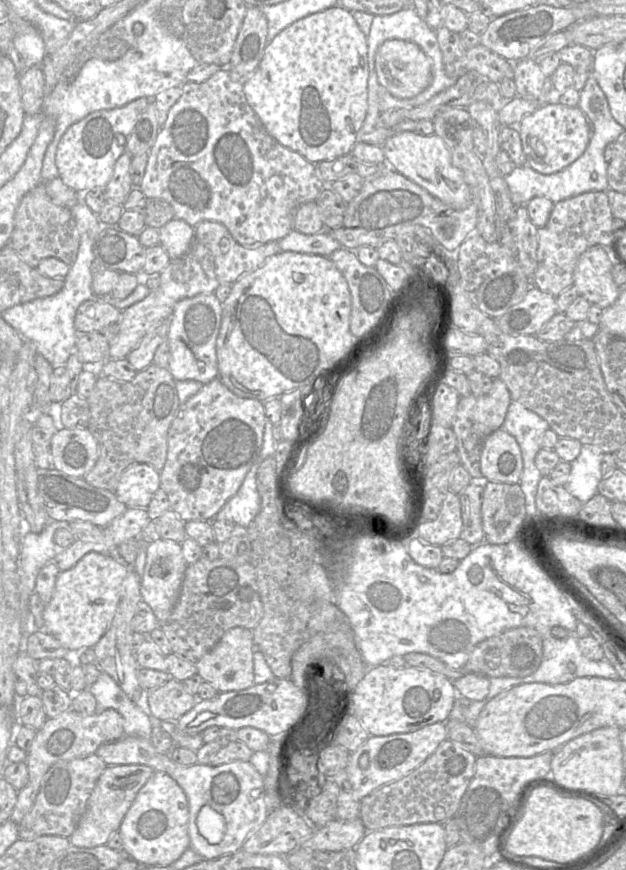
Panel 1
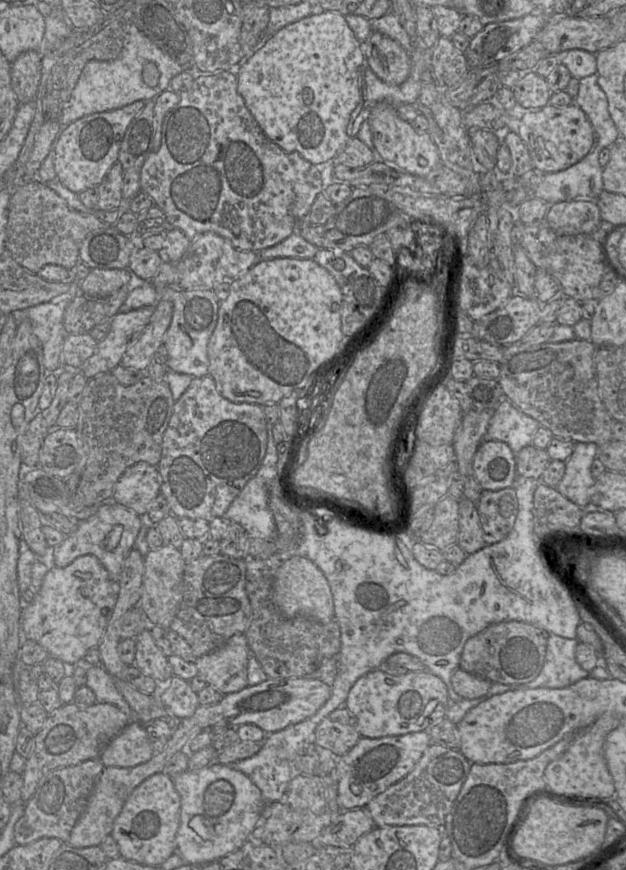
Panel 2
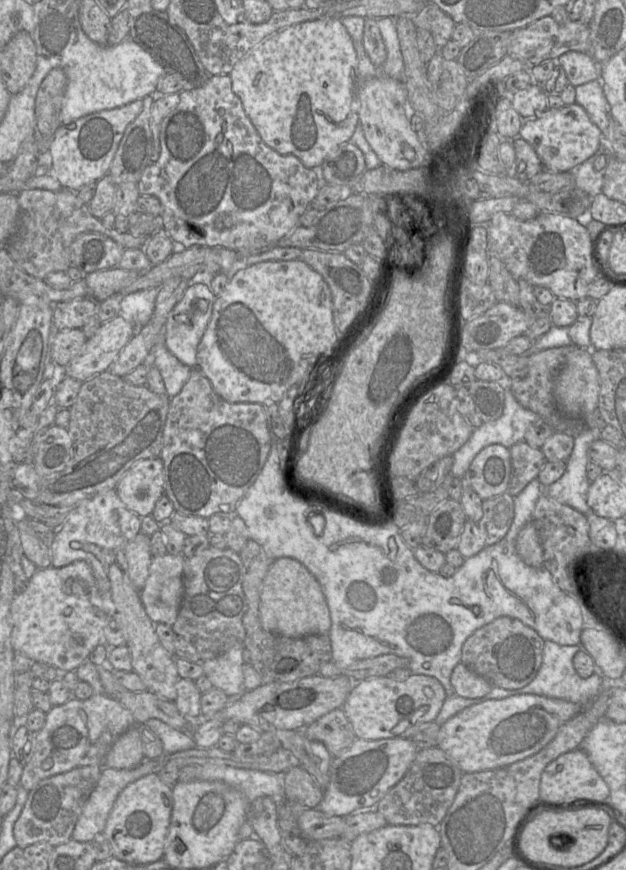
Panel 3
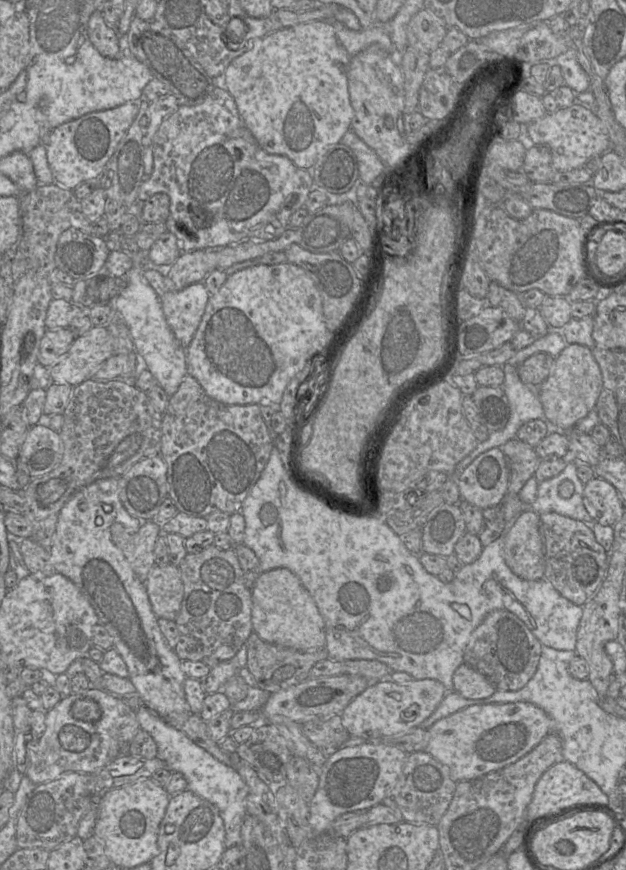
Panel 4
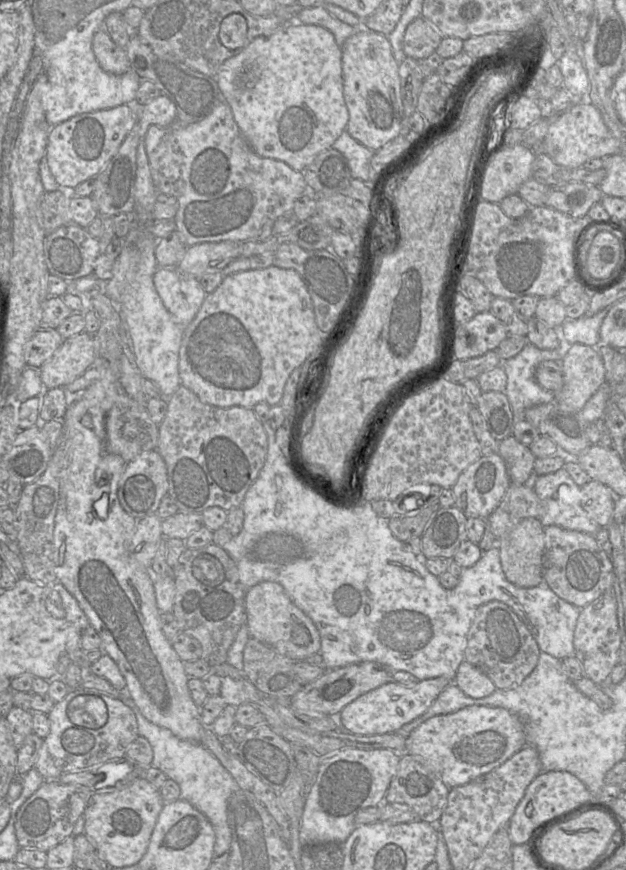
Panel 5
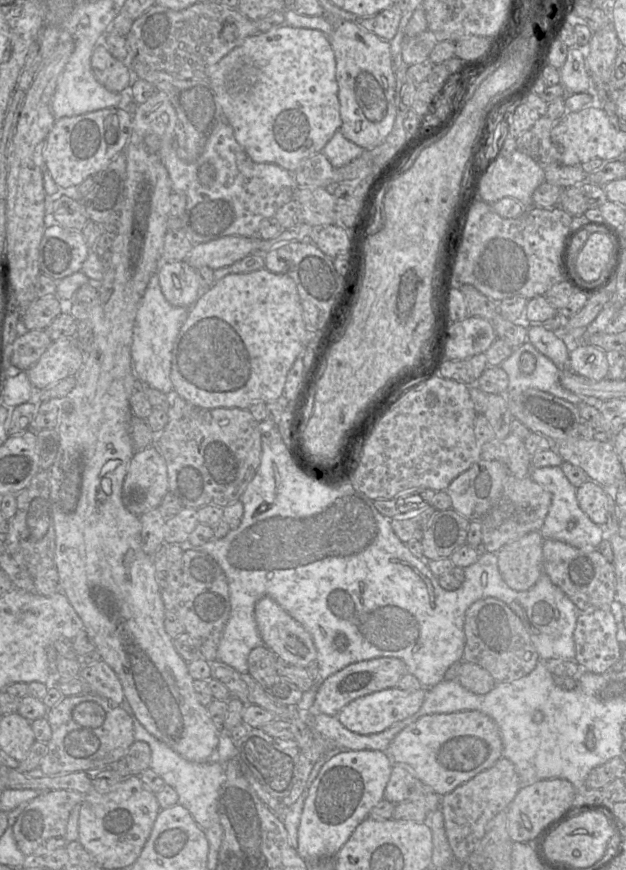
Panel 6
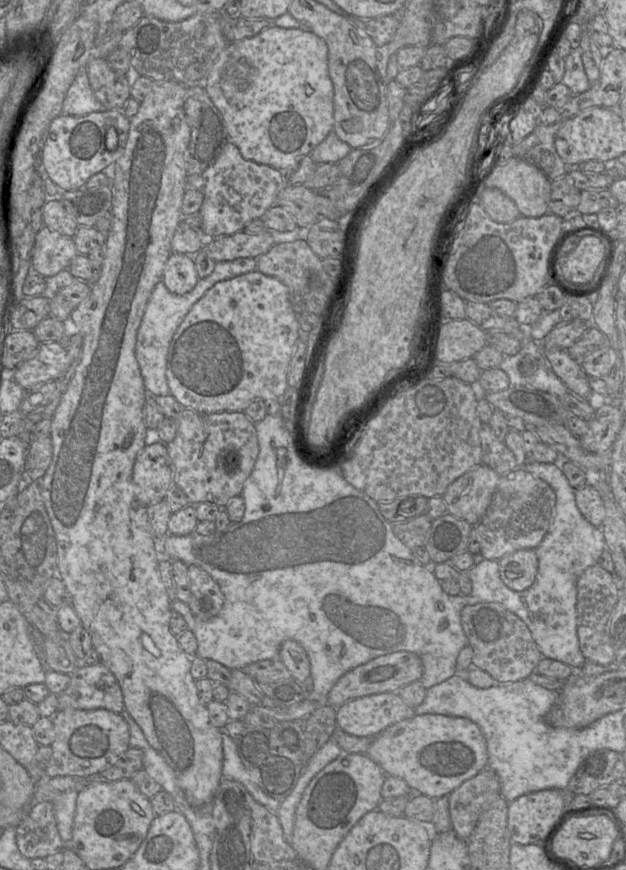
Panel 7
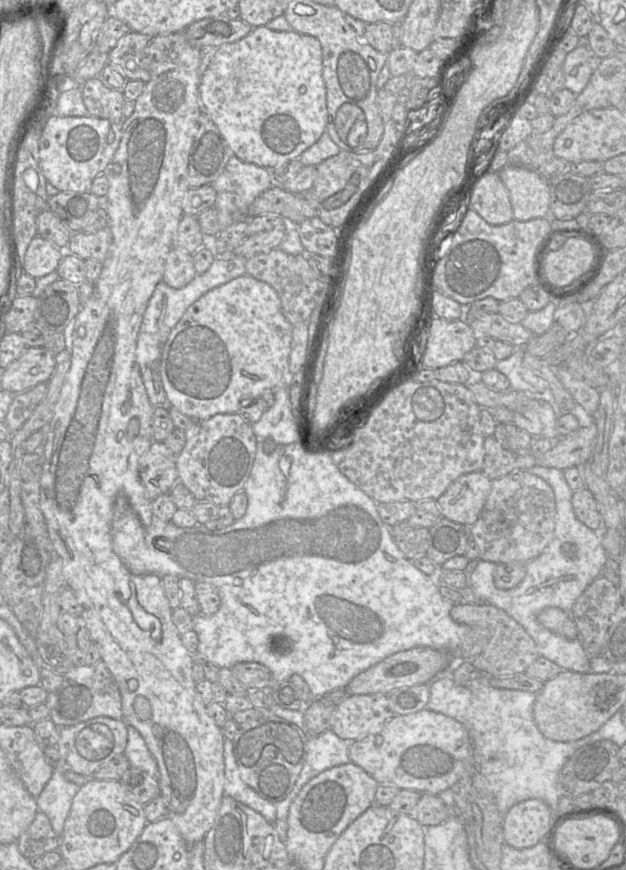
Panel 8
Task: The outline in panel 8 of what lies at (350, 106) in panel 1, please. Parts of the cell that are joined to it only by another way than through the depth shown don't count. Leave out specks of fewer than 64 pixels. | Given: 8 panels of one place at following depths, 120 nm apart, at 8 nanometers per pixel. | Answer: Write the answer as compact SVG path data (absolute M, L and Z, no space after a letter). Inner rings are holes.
M254 27L242 39L222 44L216 49L200 80L202 112L215 123L238 159L265 169L274 169L299 158L326 130L328 110L322 69L322 47L317 38L296 31ZM216 89L223 91L223 100L216 97Z

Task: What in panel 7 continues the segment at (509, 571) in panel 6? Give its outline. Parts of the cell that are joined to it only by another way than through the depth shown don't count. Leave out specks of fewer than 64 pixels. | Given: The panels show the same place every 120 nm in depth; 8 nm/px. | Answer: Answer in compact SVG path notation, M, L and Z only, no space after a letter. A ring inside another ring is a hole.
M535 549L517 550L498 561L500 578L511 590L523 591L534 583L539 566Z

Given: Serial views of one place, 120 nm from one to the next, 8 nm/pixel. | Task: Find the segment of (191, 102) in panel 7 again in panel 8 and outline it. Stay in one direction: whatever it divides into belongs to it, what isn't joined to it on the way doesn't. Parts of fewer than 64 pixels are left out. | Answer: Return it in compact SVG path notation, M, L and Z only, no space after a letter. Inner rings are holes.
M203 111L199 117L199 129L189 155L189 187L210 185L221 174L232 156L233 152L218 127Z

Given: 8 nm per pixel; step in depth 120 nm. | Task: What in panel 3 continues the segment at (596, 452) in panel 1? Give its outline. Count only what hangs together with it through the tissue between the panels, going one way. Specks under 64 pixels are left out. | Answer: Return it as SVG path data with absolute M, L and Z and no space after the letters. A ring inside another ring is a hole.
M589 427L578 431L574 435L572 452L566 460L565 472L558 480L544 488L548 496L583 514L592 511L587 504L590 485L586 473L588 449L593 441L600 439L600 433L601 427Z

